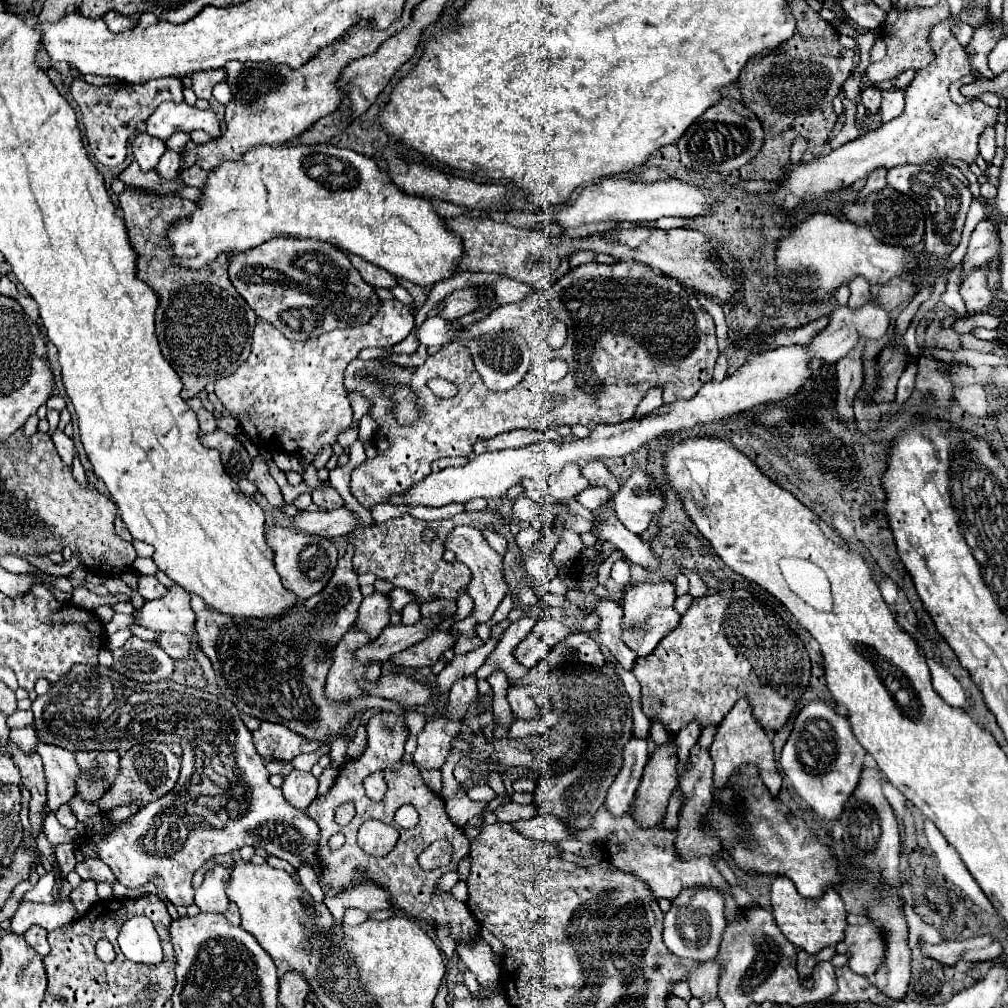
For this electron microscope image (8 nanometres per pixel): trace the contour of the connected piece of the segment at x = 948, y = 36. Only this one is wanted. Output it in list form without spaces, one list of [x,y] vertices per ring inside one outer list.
[[[951,18],[931,28],[929,46],[935,54],[935,60],[923,70],[917,70],[915,78],[905,88],[905,110],[901,116],[873,132],[867,132],[865,136],[843,144],[837,150],[831,150],[827,156],[819,156],[811,162],[803,160],[801,164],[791,164],[785,182],[773,196],[769,196],[769,200],[781,206],[785,194],[789,192],[795,196],[801,196],[803,192],[835,192],[851,186],[855,180],[867,178],[875,168],[891,170],[903,164],[929,164],[937,160],[963,160],[969,166],[975,164],[979,154],[977,140],[989,124],[997,122],[1001,108],[991,108],[975,98],[967,104],[955,104],[951,100],[949,86],[963,76],[973,74],[969,56],[953,34]]]

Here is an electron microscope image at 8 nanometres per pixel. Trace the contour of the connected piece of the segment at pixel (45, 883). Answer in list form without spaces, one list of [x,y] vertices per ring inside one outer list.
[[[47,872],[39,878],[34,888],[28,891],[23,898],[23,901],[32,901],[53,905],[56,899],[52,896],[52,890],[56,884],[55,873]]]

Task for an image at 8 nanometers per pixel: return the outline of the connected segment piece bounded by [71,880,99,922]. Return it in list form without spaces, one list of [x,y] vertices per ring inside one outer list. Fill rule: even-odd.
[[[83,880],[81,886],[71,892],[71,902],[73,902],[73,906],[75,906],[75,916],[73,916],[71,922],[79,920],[81,914],[87,914],[89,908],[91,908],[97,900],[99,900],[99,898],[97,898],[97,892],[95,892],[95,884],[89,882],[89,880]]]

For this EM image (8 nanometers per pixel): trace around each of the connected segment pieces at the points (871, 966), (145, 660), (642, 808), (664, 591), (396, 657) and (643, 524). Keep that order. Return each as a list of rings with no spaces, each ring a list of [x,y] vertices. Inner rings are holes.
[[[873,924],[849,928],[845,940],[841,940],[835,948],[839,954],[849,956],[849,968],[861,976],[869,976],[877,970],[885,950],[881,946],[881,934],[877,934],[877,926]]]
[[[131,636],[125,646],[111,650],[113,668],[137,682],[157,682],[165,680],[173,672],[173,658],[169,658],[161,648],[149,640]]]
[[[673,742],[657,746],[651,754],[637,788],[633,808],[633,816],[641,826],[655,826],[663,818],[669,796],[677,786],[677,762],[679,760],[673,754]]]
[[[669,580],[663,582],[643,582],[633,588],[623,590],[621,608],[623,608],[623,632],[621,640],[637,654],[647,656],[655,650],[655,646],[675,630],[675,626],[681,622],[681,614],[673,608],[675,604],[675,584]]]
[[[433,630],[433,634],[429,634],[425,640],[417,642],[415,646],[393,654],[391,656],[391,664],[397,668],[423,668],[423,666],[433,666],[439,656],[451,648],[455,644],[455,638],[451,634],[445,632],[437,632]]]
[[[635,472],[613,496],[613,504],[623,526],[633,534],[641,534],[649,526],[653,514],[663,508],[663,498],[655,484],[651,486],[645,472]]]

